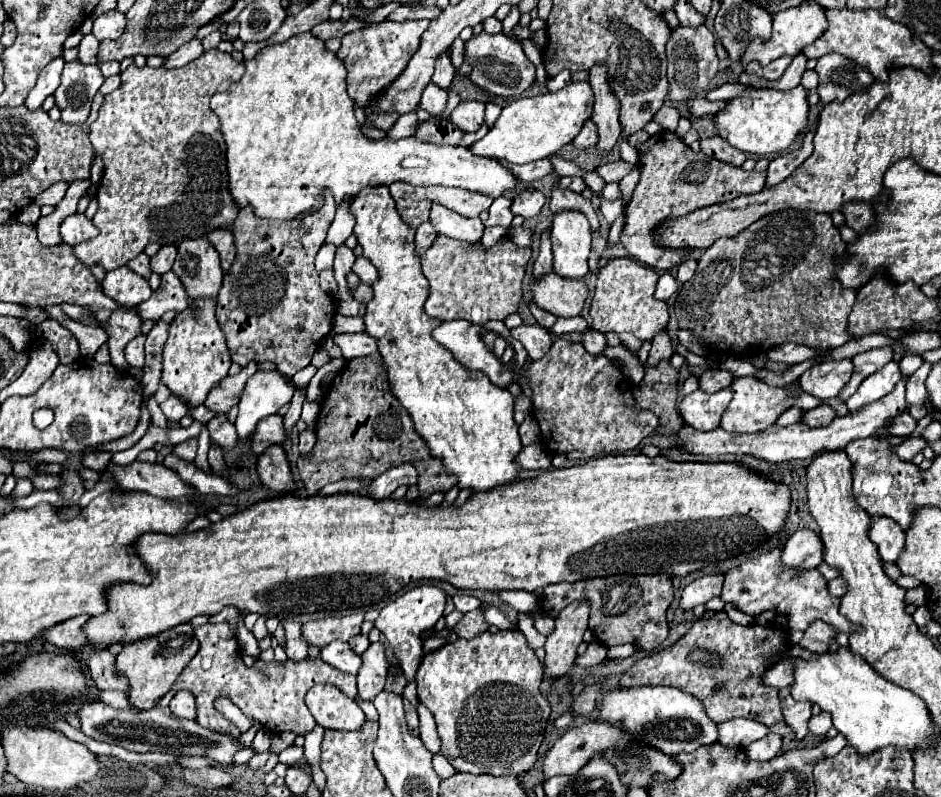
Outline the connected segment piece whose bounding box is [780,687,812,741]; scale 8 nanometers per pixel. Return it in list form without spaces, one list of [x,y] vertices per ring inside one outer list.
[[[792,687],[780,689],[780,705],[782,705],[782,713],[784,713],[786,723],[794,729],[796,739],[802,741],[804,735],[808,733],[806,723],[812,717],[812,705],[810,705],[810,701],[794,701],[790,695],[790,689]]]

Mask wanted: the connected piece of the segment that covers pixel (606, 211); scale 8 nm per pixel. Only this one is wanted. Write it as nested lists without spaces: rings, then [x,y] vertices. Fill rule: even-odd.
[[[596,193],[600,200],[600,210],[604,215],[605,219],[609,224],[612,224],[614,220],[623,213],[623,204],[622,199],[617,199],[616,201],[606,201],[602,197],[602,193]]]

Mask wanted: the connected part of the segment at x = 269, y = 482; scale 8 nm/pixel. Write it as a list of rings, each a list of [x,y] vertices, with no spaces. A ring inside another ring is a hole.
[[[270,447],[270,451],[264,451],[262,457],[258,457],[258,475],[266,487],[280,495],[296,495],[298,491],[288,457],[280,447]]]

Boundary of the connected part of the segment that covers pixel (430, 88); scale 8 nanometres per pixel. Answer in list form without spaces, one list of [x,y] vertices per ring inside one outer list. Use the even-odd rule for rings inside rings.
[[[428,83],[428,85],[424,87],[424,91],[422,91],[420,107],[426,109],[430,115],[438,115],[438,113],[442,113],[442,109],[444,109],[444,105],[446,105],[446,99],[448,99],[446,91],[442,91],[442,89],[440,89],[438,85],[434,85],[434,83]]]

